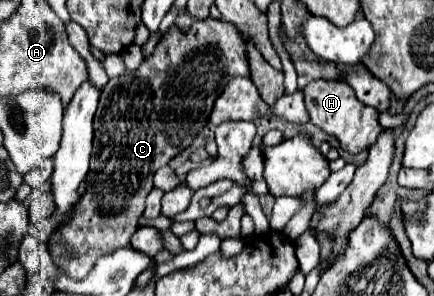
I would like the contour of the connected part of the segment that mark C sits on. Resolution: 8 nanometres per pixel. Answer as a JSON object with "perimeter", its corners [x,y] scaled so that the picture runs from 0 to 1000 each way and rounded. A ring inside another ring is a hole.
{"perimeter":[[[491,61],[445,68],[445,88],[431,115],[412,108],[408,95],[394,95],[362,149],[357,176],[311,236],[311,257],[316,264],[270,257],[251,270],[247,291],[237,297],[214,405],[219,466],[214,466],[210,574],[200,595],[205,635],[187,669],[168,736],[131,777],[118,818],[122,858],[141,858],[145,838],[159,838],[177,858],[150,892],[159,932],[173,946],[191,946],[196,926],[210,919],[228,865],[297,831],[302,797],[320,770],[316,743],[329,723],[334,669],[353,635],[353,588],[362,581],[362,568],[380,561],[394,534],[408,527],[408,514],[422,514],[459,453],[459,439],[472,432],[472,419],[482,412],[491,345],[514,311],[518,284],[541,257],[574,257],[565,135],[546,108],[546,95],[537,95],[537,81],[528,74]]]}

